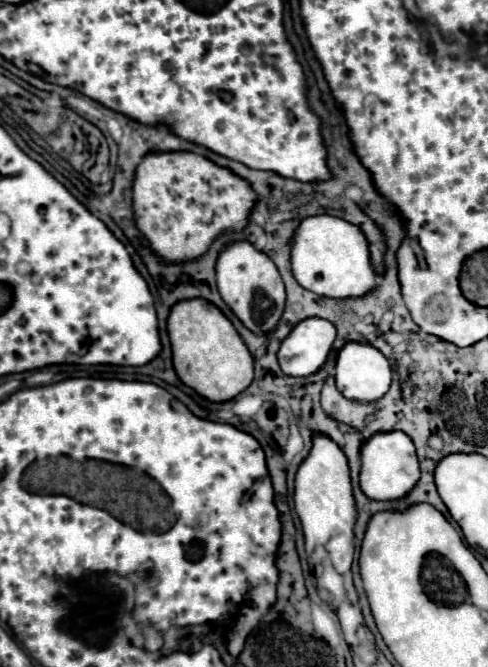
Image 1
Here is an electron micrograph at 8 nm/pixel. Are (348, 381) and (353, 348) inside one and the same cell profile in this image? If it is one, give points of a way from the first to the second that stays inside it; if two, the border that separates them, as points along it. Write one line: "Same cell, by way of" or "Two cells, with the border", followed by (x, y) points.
Same cell, by way of (352, 365)

